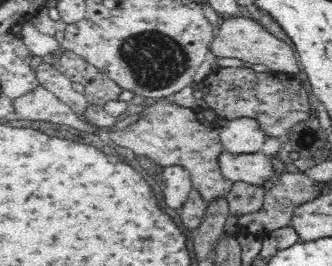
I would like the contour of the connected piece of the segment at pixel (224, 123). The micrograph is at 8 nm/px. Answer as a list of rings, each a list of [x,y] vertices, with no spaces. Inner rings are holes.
[[[253,118],[219,119],[218,138],[224,150],[235,154],[260,152],[265,142],[265,131]]]

